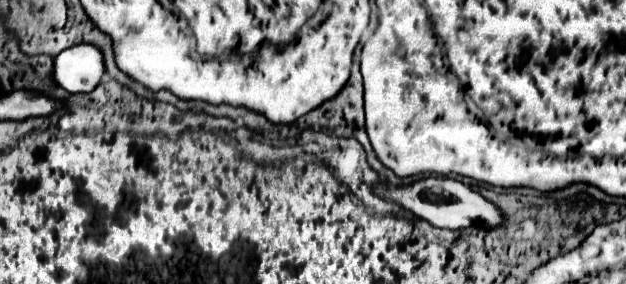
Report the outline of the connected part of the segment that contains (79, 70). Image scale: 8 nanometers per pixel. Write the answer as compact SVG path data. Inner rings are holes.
M90 44L66 48L54 58L54 80L72 94L92 92L100 84L102 74L106 74L102 60L102 50Z

